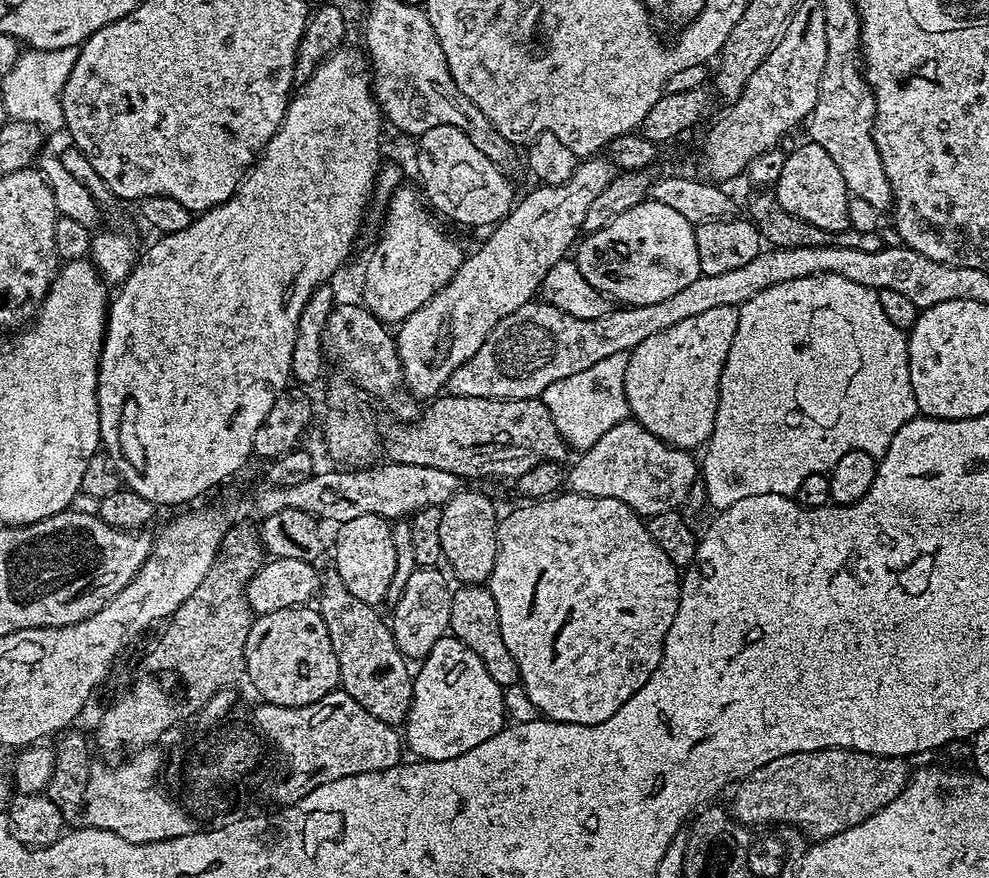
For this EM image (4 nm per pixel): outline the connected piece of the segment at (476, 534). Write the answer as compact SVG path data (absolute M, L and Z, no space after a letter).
M457 492L440 508L438 531L442 538L443 563L452 567L459 583L484 584L494 570L498 547L498 515L491 498L480 492Z

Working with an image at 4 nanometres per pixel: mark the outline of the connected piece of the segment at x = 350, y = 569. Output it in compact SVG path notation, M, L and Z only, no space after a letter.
M362 514L362 518L350 518L350 522L339 525L334 532L334 553L336 564L334 571L342 578L346 590L354 598L373 606L385 603L390 590L390 578L394 578L394 538L392 524L374 514Z

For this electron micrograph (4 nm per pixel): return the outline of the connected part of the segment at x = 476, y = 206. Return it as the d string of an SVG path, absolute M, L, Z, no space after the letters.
M440 125L417 137L416 170L427 203L464 225L493 227L511 212L516 193L505 171L481 154L458 128Z

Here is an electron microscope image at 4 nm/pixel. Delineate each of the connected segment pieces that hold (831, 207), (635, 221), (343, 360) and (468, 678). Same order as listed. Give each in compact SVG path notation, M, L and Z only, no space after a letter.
M805 142L785 155L781 176L774 185L774 195L782 210L794 214L802 222L810 222L810 226L822 226L822 230L831 232L849 231L850 193L842 178L842 170L834 166L834 158L830 158L822 146Z
M651 198L626 210L626 214L618 214L618 218L610 222L610 226L602 226L602 230L587 233L579 241L579 248L580 253L575 253L574 259L582 270L586 282L590 282L590 286L604 293L605 297L613 301L620 300L616 302L624 306L637 308L650 302L662 302L662 298L670 298L670 294L690 286L690 282L694 282L694 278L702 274L698 262L698 242L694 225L671 207Z
M340 302L333 308L324 331L325 357L331 363L333 360L334 363L341 364L345 372L343 375L355 381L358 388L360 383L362 391L377 396L397 416L397 421L415 420L418 415L418 400L405 387L395 335L385 321L378 319L373 312L359 303L356 304Z
M445 634L434 644L434 650L424 657L419 665L420 673L415 673L412 682L412 705L402 732L406 737L407 751L413 752L413 757L422 760L445 760L458 758L466 754L466 750L474 750L474 746L482 746L486 738L494 738L506 724L504 709L504 691L490 678L486 666L482 666L482 658L470 650L461 640L451 634Z

